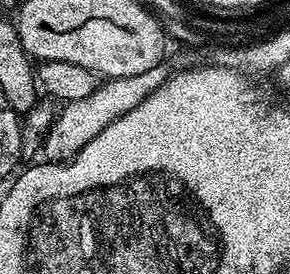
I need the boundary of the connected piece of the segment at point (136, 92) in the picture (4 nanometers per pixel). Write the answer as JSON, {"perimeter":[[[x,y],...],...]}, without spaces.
{"perimeter":[[[160,65],[145,73],[133,73],[133,77],[108,79],[100,82],[99,88],[89,93],[85,101],[62,104],[58,108],[59,116],[52,121],[51,128],[48,129],[47,136],[43,139],[42,158],[48,163],[65,163],[77,157],[77,153],[85,149],[85,145],[89,145],[89,141],[93,141],[93,137],[97,137],[101,129],[113,125],[117,117],[129,113],[131,109],[137,109],[137,105],[141,105],[141,101],[145,101],[149,93],[156,91],[169,78],[169,71],[165,68],[166,66]]]}

